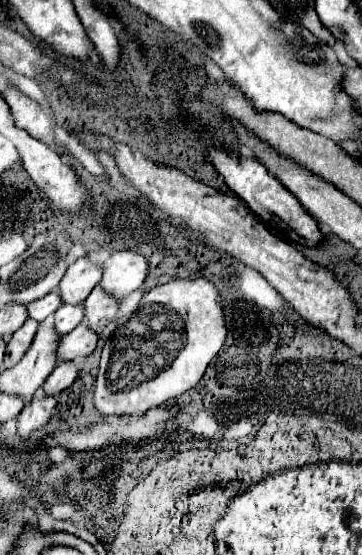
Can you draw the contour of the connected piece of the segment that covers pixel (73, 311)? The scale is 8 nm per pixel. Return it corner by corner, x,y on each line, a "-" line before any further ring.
64,303
64,305
56,311
56,323
54,323
54,327
56,327
56,331
58,331
60,335
66,335
66,333
70,333
76,325
80,325
82,319
84,319
84,307
82,307
82,303
78,303
78,305

